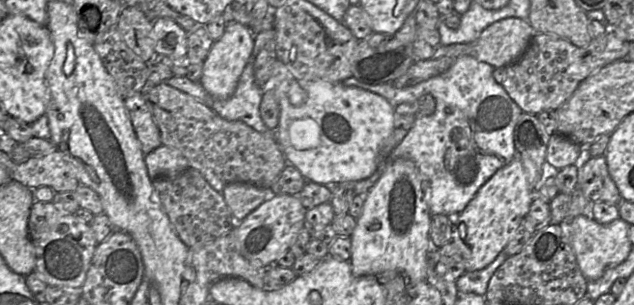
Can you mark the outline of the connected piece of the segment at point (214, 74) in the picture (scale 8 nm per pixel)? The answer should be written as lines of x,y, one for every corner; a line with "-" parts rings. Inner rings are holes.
237,21
227,23
223,36
214,41
213,46
204,61
200,83
206,92
215,99
228,99
233,95
239,78
252,59
254,49
254,34
246,26

